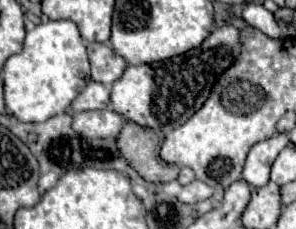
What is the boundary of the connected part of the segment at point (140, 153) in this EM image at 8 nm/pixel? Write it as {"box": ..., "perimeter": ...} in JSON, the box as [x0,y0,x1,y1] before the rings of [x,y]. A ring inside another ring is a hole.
{"box":[118,122,180,184],"perimeter":[[[126,122],[118,134],[118,150],[132,164],[132,168],[152,184],[164,184],[178,178],[180,166],[168,164],[160,158],[164,134],[160,130],[144,128],[134,122]]]}

